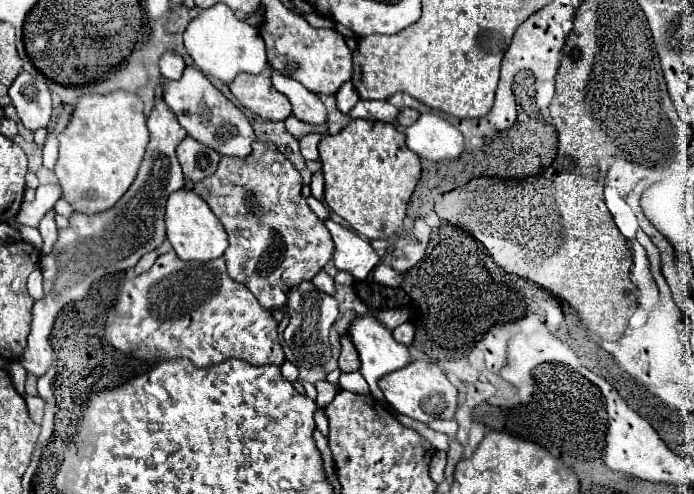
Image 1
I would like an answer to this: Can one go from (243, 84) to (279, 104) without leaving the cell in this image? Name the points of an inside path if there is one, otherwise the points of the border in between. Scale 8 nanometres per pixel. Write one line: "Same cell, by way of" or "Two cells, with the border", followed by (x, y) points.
Same cell, by way of (245, 99)

